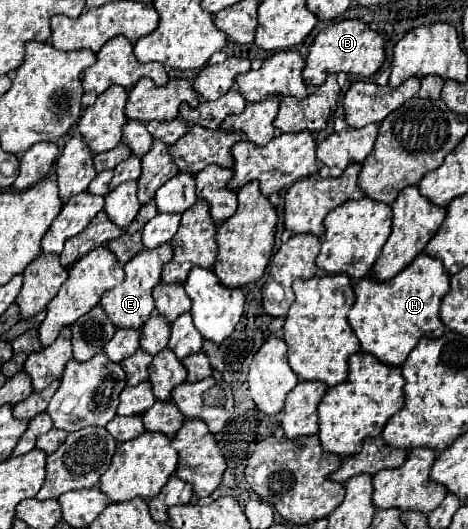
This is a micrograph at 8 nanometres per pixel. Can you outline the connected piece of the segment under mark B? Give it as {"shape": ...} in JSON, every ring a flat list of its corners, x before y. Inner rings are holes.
{"shape":[[341,20,341,22,335,22,327,30,317,34,317,38,311,44,309,54,307,54,303,78,305,78,305,82,321,86,325,82,325,78,333,72,351,72,351,74,361,74,361,76,373,76,383,66,383,62,385,62,385,40,383,40,383,36,377,30,371,30,369,24,365,24,361,20]]}

